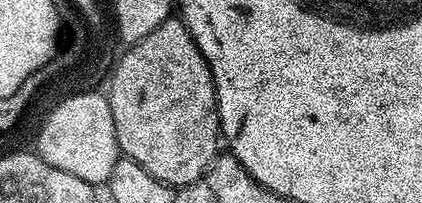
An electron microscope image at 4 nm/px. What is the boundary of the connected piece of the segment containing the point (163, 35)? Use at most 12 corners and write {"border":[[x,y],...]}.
{"border":[[179,19],[123,51],[106,88],[121,154],[200,181],[216,88]]}

